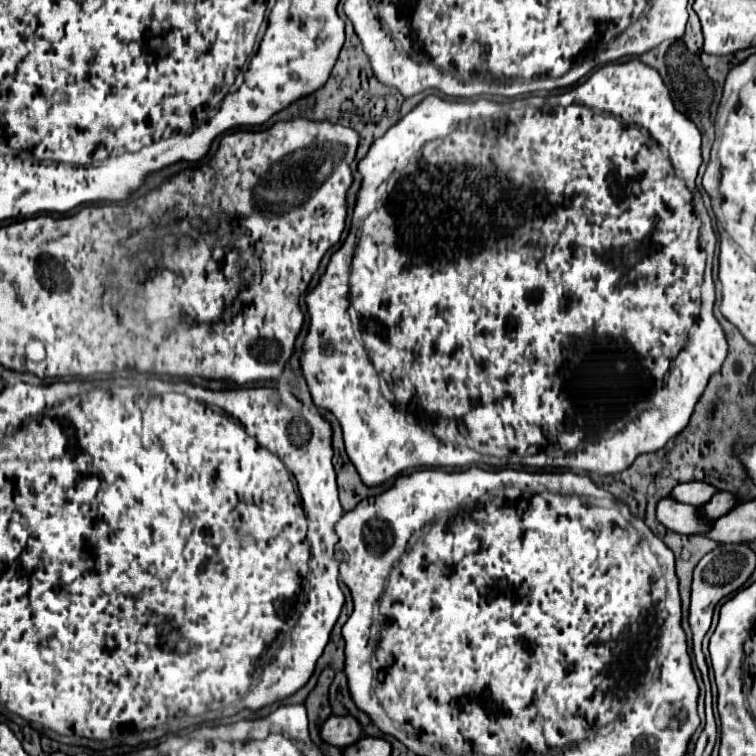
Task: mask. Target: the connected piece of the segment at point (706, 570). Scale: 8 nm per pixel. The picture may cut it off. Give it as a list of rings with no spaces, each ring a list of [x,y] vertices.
[[[723,544],[717,546],[715,550],[711,550],[709,554],[705,554],[699,564],[695,566],[693,572],[693,584],[691,584],[691,608],[689,608],[689,626],[693,632],[693,654],[694,661],[698,666],[705,685],[705,725],[716,725],[712,707],[712,692],[709,680],[709,670],[705,656],[701,646],[703,636],[707,634],[709,626],[711,626],[711,618],[713,618],[713,610],[715,604],[725,598],[727,594],[731,594],[733,590],[739,590],[747,578],[753,574],[755,570],[755,552],[749,548],[749,544]]]

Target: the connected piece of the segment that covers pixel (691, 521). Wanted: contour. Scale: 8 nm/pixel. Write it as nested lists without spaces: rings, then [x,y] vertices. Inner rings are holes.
[[[663,498],[657,504],[657,520],[671,532],[679,534],[705,534],[709,522],[697,516],[697,508],[689,504],[679,504],[673,498]]]

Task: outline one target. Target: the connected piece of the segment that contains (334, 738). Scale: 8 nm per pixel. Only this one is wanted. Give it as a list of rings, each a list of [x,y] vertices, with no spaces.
[[[331,716],[321,726],[321,738],[339,748],[347,748],[355,744],[355,740],[359,740],[361,734],[363,734],[363,728],[353,716]]]

